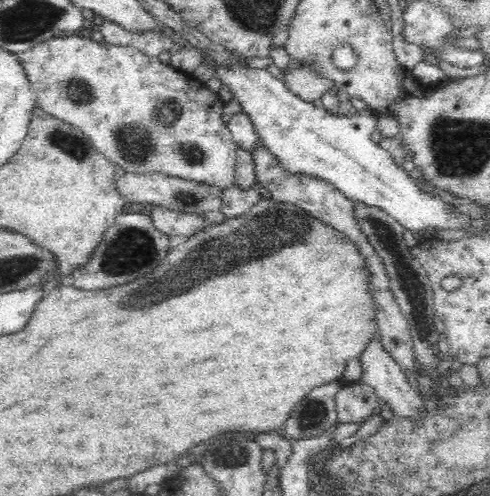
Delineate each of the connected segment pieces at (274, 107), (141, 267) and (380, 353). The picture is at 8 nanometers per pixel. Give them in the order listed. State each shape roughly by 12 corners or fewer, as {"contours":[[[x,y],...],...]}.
{"contours":[[[267,69],[219,78],[286,171],[325,180],[413,232],[473,228],[347,115]],[[121,212],[73,269],[73,287],[98,290],[146,277],[168,235],[148,215]],[[379,336],[362,352],[361,382],[393,416],[426,411],[412,378]]]}

